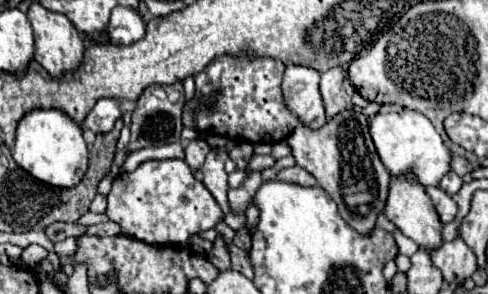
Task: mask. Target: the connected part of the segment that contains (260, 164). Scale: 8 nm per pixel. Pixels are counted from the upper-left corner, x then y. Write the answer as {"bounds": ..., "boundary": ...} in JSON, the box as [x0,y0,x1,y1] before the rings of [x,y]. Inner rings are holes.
{"bounds":[250,155,276,171],"boundary":[[[254,155],[252,161],[250,161],[250,169],[256,169],[256,171],[262,171],[266,167],[272,167],[276,163],[276,159],[272,155]]]}

